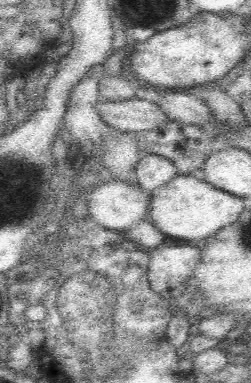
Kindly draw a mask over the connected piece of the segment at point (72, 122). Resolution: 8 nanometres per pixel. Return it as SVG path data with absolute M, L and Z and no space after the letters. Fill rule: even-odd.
M88 74L80 83L72 90L70 99L68 100L67 108L63 114L63 129L66 135L70 135L71 141L78 146L78 152L84 156L94 156L98 154L98 150L105 149L102 152L102 164L106 172L111 174L113 178L121 179L127 183L135 182L134 174L136 166L142 156L137 143L128 138L127 132L117 131L115 128L109 127L100 118L96 110L98 99L97 79L93 79Z

